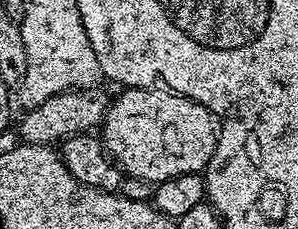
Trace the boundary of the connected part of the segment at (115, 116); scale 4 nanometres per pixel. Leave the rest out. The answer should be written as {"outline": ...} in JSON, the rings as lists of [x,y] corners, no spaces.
{"outline":[[[131,87],[120,91],[120,94],[115,98],[111,98],[108,111],[104,115],[102,122],[102,140],[105,149],[108,150],[112,160],[124,170],[125,174],[130,177],[137,177],[138,179],[150,179],[153,183],[161,181],[172,181],[178,175],[190,175],[191,173],[203,174],[204,170],[208,168],[210,159],[216,150],[216,139],[218,136],[218,121],[213,117],[212,113],[206,108],[202,107],[202,103],[190,100],[189,97],[184,97],[181,93],[174,93],[167,87],[153,87],[150,89],[133,89]]]}

